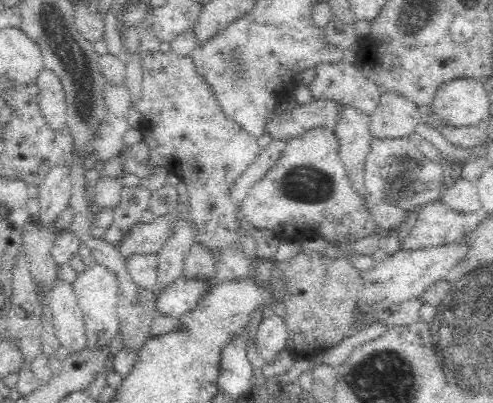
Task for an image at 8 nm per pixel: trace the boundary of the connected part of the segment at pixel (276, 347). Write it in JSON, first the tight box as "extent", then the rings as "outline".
{"extent":[255,314,288,364],"outline":[[[274,314],[263,317],[255,344],[256,352],[261,356],[264,364],[273,364],[277,356],[287,349],[288,332],[285,320]]]}

